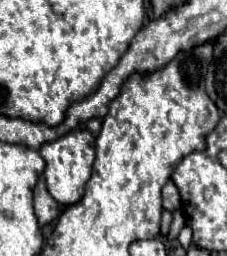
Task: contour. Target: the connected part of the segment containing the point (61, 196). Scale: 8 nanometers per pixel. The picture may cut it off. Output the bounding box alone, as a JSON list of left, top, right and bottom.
[39,128,95,206]

